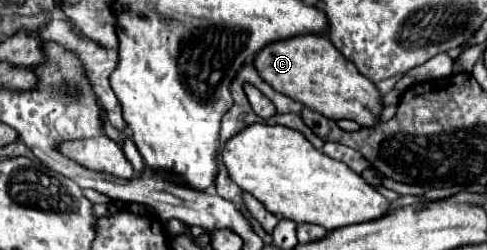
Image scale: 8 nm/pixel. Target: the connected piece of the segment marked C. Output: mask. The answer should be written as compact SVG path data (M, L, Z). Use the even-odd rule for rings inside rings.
M300 34L270 42L256 54L254 66L260 78L276 92L324 114L326 118L350 118L360 126L374 126L378 122L378 114L382 110L380 92L368 78L362 78L358 68L348 62L324 34Z

